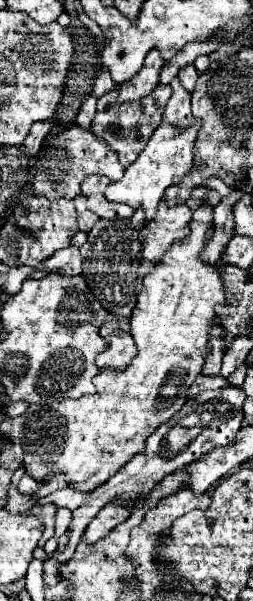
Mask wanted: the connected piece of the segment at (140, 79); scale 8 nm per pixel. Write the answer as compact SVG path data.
M149 51L141 71L117 87L117 91L119 91L117 103L137 101L137 99L149 95L159 85L159 73L161 73L163 65L165 65L165 61L161 59L159 51Z

